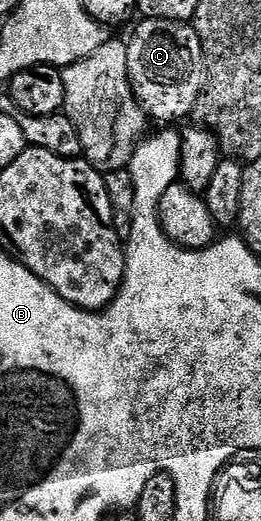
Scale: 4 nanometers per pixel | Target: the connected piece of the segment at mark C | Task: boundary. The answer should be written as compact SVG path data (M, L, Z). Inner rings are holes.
M170 18L141 19L142 23L134 30L134 35L128 38L128 76L130 88L138 100L138 105L146 111L151 119L159 118L162 124L174 124L177 118L186 118L195 113L198 98L202 95L208 77L208 67L202 56L200 38L193 25L185 21L174 22Z

